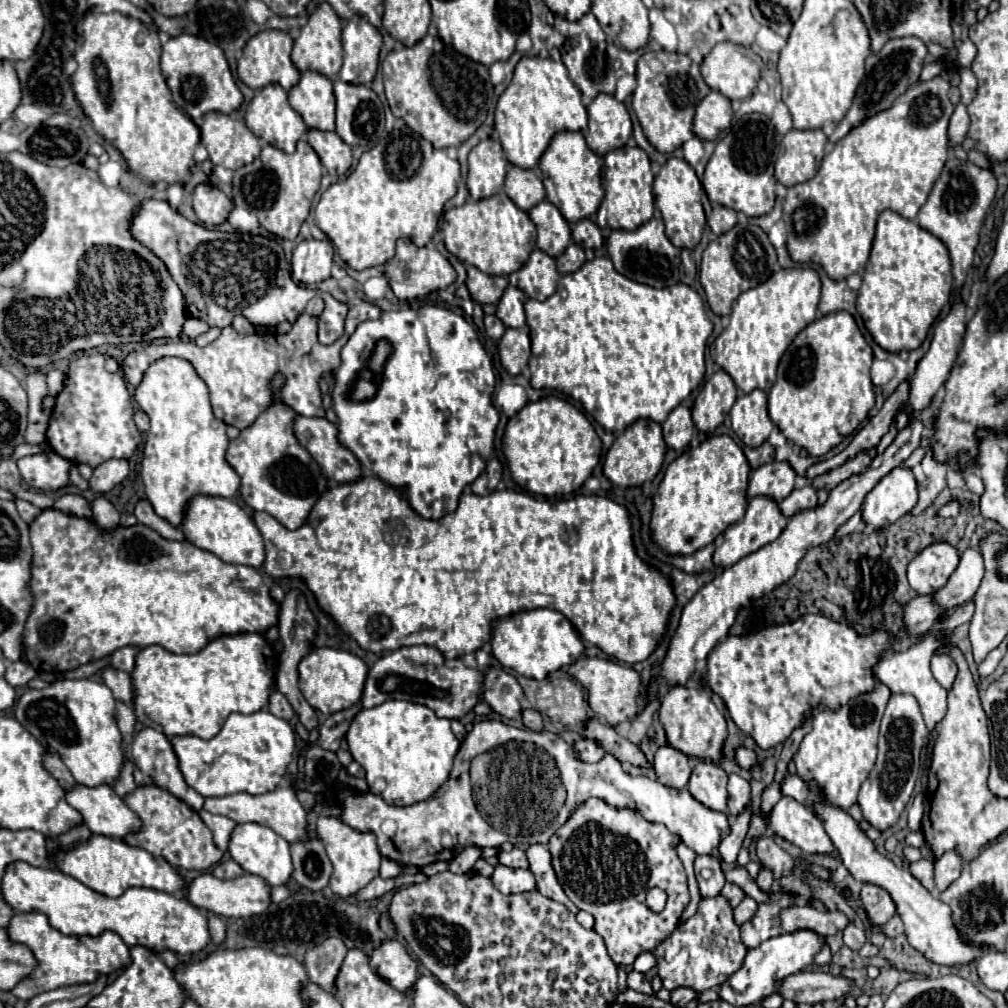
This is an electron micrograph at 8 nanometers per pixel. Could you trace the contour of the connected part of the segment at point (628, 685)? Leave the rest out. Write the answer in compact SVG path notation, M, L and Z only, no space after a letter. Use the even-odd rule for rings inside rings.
M582 657L576 663L568 667L568 675L574 677L586 691L588 691L588 705L596 713L596 717L608 725L618 725L630 717L636 717L640 707L640 675L628 667L614 663L610 659L598 659L598 657Z

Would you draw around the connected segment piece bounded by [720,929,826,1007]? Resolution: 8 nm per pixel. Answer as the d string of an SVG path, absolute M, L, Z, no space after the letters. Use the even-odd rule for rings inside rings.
M800 929L794 933L782 933L780 937L772 937L768 941L764 941L762 945L748 949L744 965L730 975L720 989L720 999L728 1001L732 1005L738 1007L746 1007L746 1005L758 1005L766 995L776 993L778 983L792 975L798 973L802 969L808 969L814 963L814 955L822 949L822 945L826 943L826 939L810 929Z

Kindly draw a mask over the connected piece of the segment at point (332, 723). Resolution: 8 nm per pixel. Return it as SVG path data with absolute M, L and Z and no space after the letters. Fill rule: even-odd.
M358 705L350 707L350 709L342 709L338 713L332 713L322 725L320 725L320 737L316 741L318 747L328 749L328 751L338 751L342 737L348 731L350 721L354 719L354 715L360 711Z

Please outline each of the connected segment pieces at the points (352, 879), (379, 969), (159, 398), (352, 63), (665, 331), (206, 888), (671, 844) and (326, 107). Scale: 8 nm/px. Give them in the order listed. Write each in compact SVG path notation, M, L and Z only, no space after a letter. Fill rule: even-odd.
M318 817L318 837L324 841L328 859L332 861L332 877L330 877L330 889L340 897L350 897L356 891L360 891L364 885L368 885L374 877L378 877L380 867L380 853L376 847L374 833L358 833L356 829L350 829L340 817Z
M386 939L370 955L370 967L400 991L410 991L418 979L416 961L410 959L404 945L396 939Z
M162 357L162 359L150 363L146 373L142 375L140 385L134 389L134 401L150 417L150 431L148 431L146 445L144 445L140 477L144 483L146 497L160 517L164 517L174 527L178 527L182 523L184 509L186 509L186 503L190 497L194 497L198 493L212 495L212 497L232 497L238 491L240 477L226 463L226 457L224 457L226 449L228 449L226 423L214 417L208 387L198 377L194 365L190 365L190 361L180 359L180 357Z
M352 17L342 31L344 63L338 77L346 83L372 85L378 69L378 53L382 47L380 31L364 17Z
M596 257L594 261L586 261L574 275L564 275L560 279L558 291L548 297L546 301L536 301L536 299L528 299L524 304L526 314L526 325L530 333L531 341L531 357L528 367L531 372L530 385L534 389L556 389L562 391L568 397L572 397L574 401L582 403L582 407L594 417L594 421L598 425L602 425L606 431L610 433L620 433L624 431L628 425L632 425L636 419L650 419L656 423L662 423L668 413L678 407L684 399L690 397L690 393L702 383L704 377L704 351L706 351L706 339L712 333L712 323L706 317L704 311L704 303L700 299L700 295L688 287L688 285L672 285L672 287L664 287L664 289L654 289L648 285L640 285L636 281L630 281L628 277L616 273L616 269L612 267L612 261L608 257Z
M210 873L200 875L192 881L188 899L198 909L214 911L220 917L252 917L252 915L264 913L268 909L268 905L272 903L270 901L270 887L266 885L266 881L262 881L262 877L250 875L250 873L246 873L238 879L216 879Z
M590 797L574 811L574 815L558 829L558 833L550 837L548 851L552 853L552 867L556 871L558 883L578 909L594 915L594 931L604 939L608 953L616 965L630 967L640 953L654 951L678 927L690 895L686 871L676 855L674 833L670 833L666 825L646 821L634 809L614 809L600 797ZM652 887L660 887L668 895L662 913L652 913L646 907L646 893Z
M302 73L298 85L288 93L292 109L306 121L308 129L334 131L336 99L332 93L332 81L320 73Z

